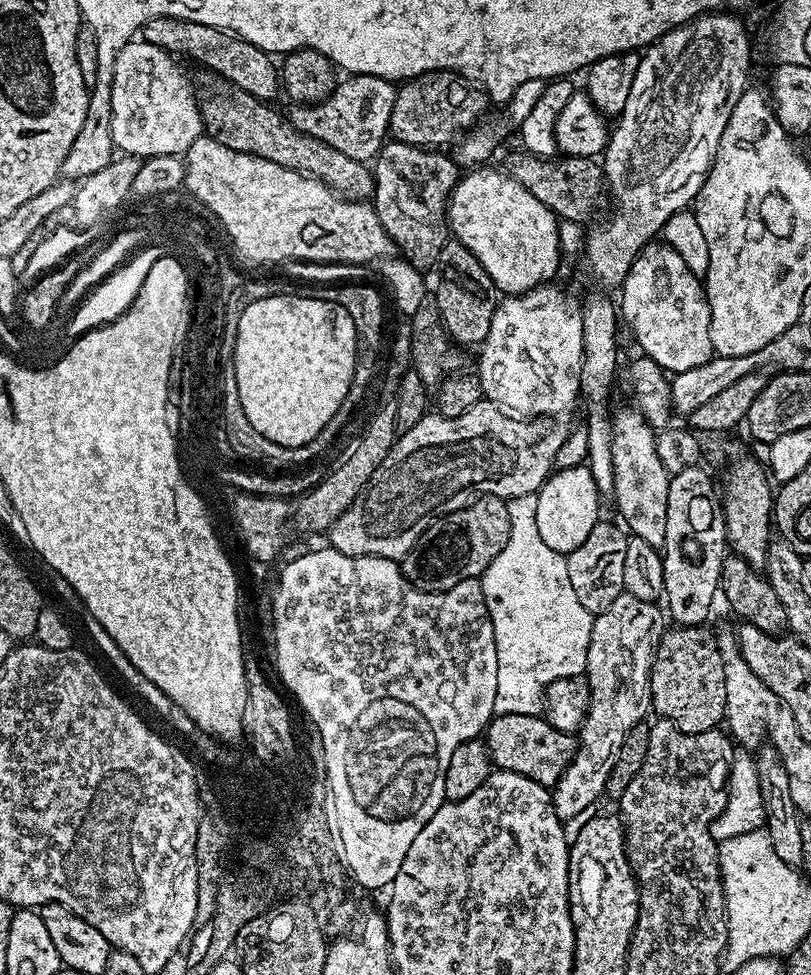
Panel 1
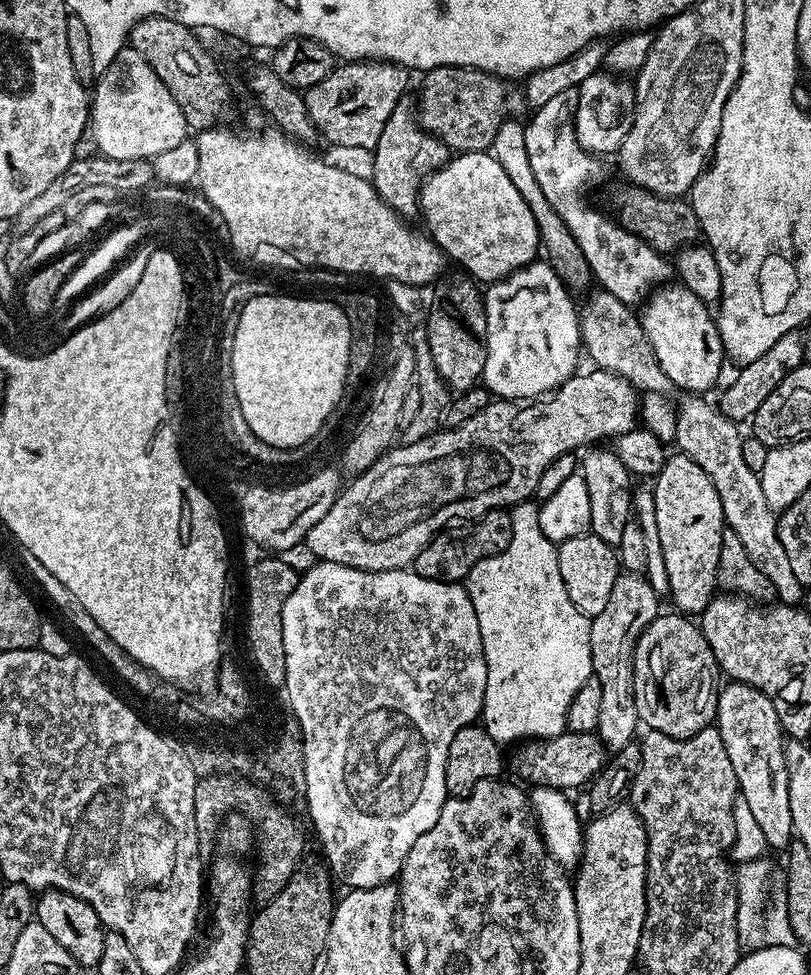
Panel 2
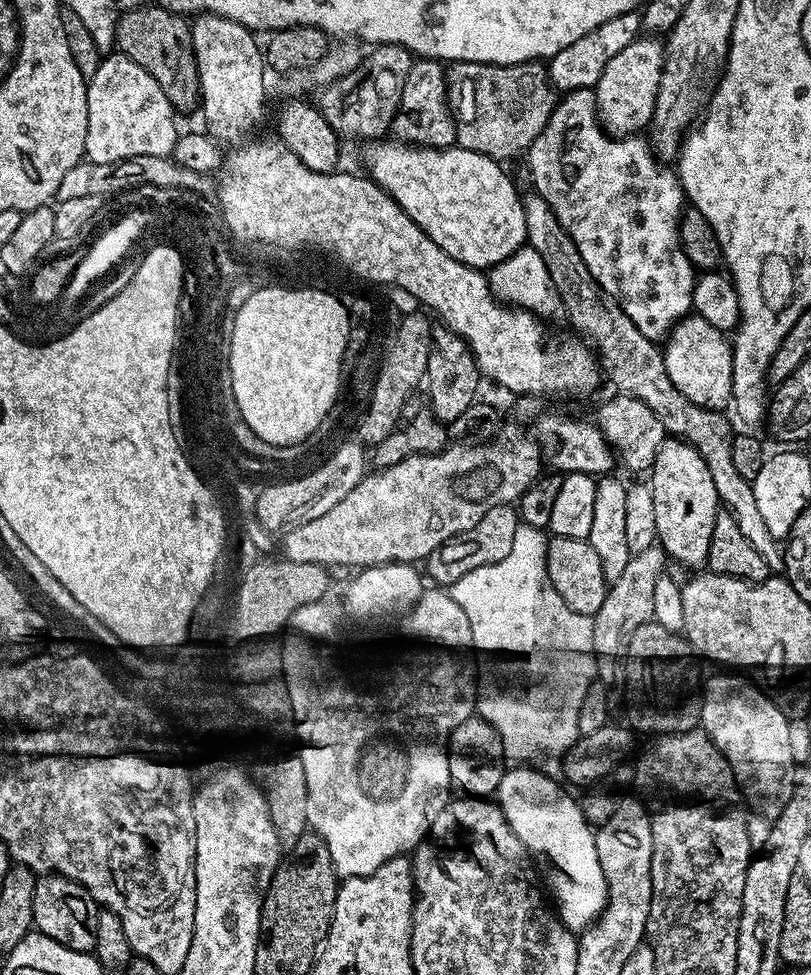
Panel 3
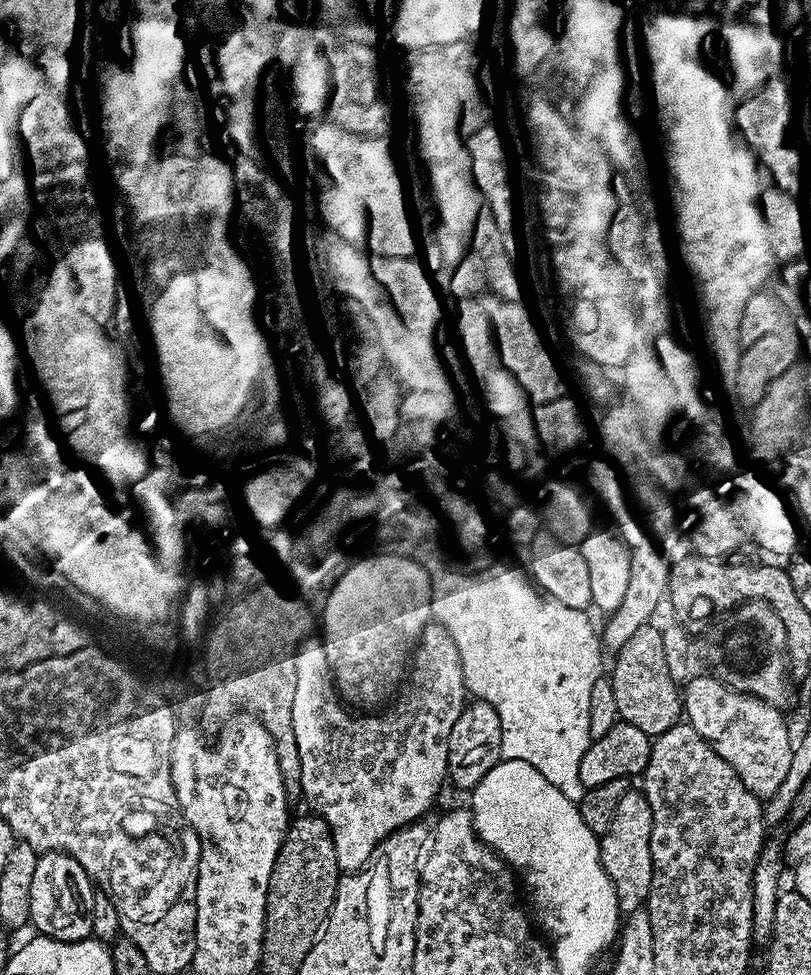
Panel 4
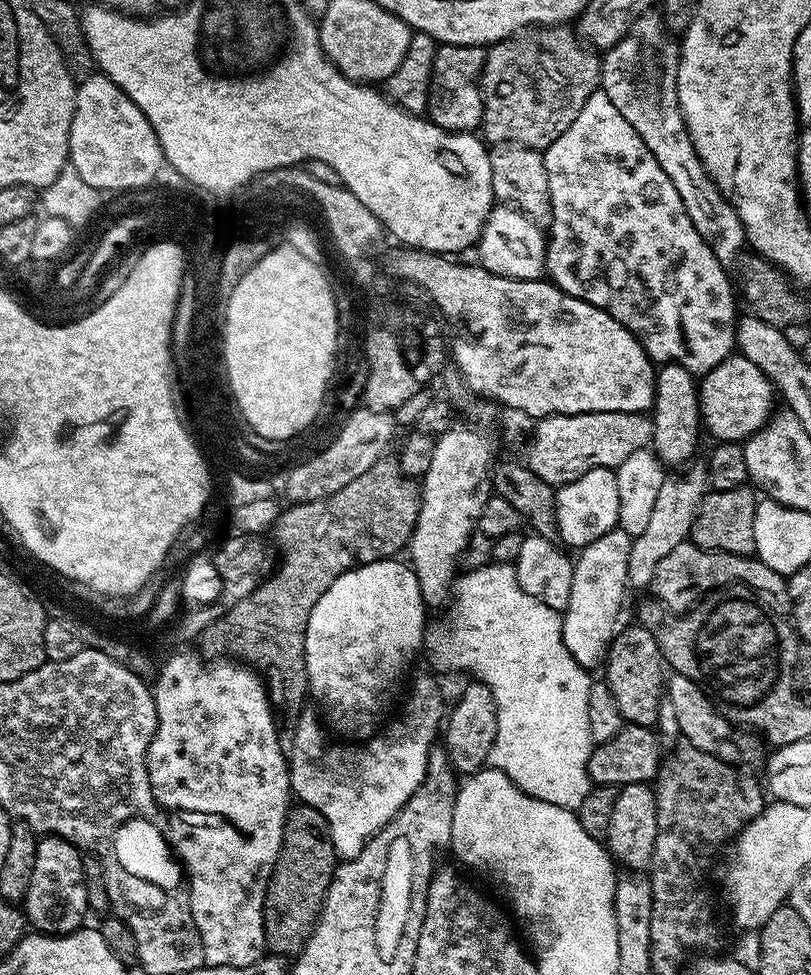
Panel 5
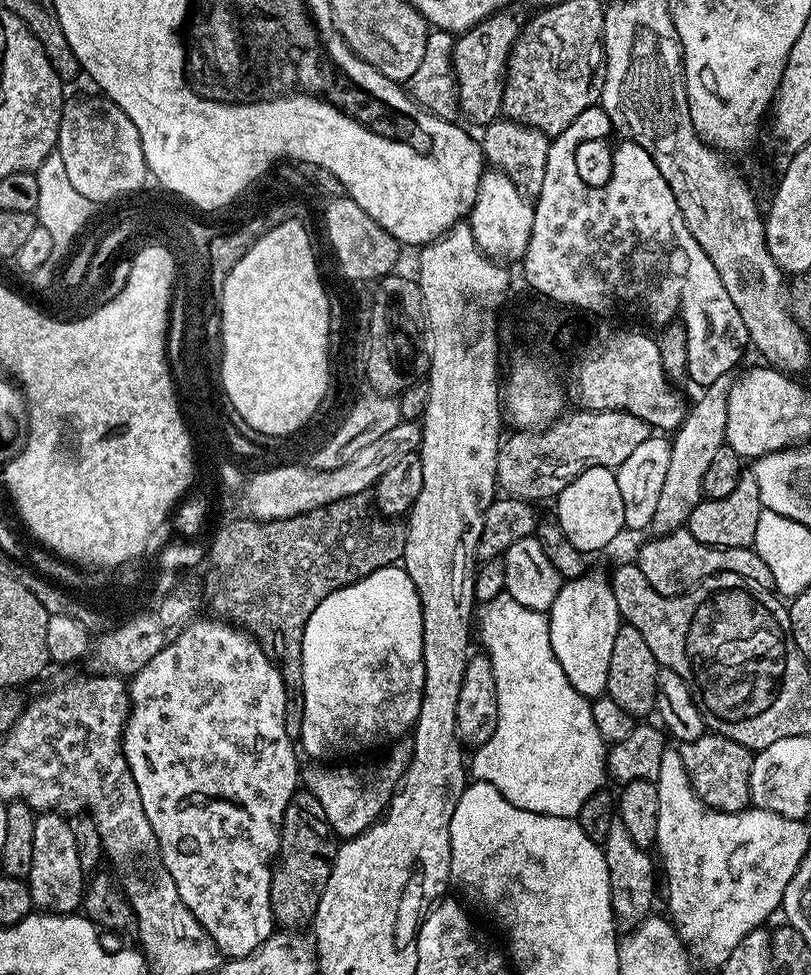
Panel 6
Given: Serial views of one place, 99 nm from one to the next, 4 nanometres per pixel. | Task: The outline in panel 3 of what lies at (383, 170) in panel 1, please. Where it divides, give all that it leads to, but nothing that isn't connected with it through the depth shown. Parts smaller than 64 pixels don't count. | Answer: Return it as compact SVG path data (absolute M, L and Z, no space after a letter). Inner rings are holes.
M413 59L390 132L397 141L422 148L450 148L456 144L456 124L448 109L448 78L441 61Z

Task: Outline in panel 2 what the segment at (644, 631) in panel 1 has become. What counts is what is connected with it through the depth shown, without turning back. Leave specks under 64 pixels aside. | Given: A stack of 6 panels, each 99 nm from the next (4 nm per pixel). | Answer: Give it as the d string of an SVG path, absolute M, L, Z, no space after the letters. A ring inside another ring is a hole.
M624 572L614 582L614 590L610 590L610 599L602 614L591 617L590 646L592 647L592 675L598 678L602 685L602 711L598 713L596 732L609 753L622 750L622 746L633 743L632 736L638 729L638 717L634 706L634 690L632 689L632 653L636 651L636 640L654 622L654 618L661 615L661 597L654 592L654 588L644 574Z

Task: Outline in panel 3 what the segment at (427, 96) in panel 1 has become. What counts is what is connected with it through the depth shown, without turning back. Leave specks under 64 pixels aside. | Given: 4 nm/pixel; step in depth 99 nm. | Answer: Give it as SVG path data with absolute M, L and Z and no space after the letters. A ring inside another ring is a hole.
M462 60L447 65L448 109L456 124L456 144L459 147L488 156L491 160L505 162L514 156L523 157L528 147L542 134L550 114L556 108L558 93L553 88L548 69L543 63L530 64L483 64Z

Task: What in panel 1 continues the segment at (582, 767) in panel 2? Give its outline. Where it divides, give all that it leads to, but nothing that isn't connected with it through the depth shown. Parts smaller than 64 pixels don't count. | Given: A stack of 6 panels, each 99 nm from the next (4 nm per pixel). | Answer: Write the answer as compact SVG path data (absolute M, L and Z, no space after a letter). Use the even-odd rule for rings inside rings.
M506 714L493 716L486 729L488 753L497 769L506 772L517 772L542 787L551 789L574 758L578 747L575 735L554 730L543 715L527 716L526 714Z

